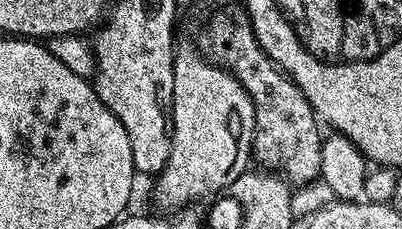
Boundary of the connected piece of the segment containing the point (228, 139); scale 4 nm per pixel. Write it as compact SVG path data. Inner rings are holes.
M181 40L175 46L174 63L174 99L172 100L172 147L166 167L155 178L156 205L160 211L175 211L196 203L199 197L208 197L211 193L222 194L244 172L250 169L253 160L252 140L256 130L256 112L250 95L238 83L233 73L220 65L208 61L195 44Z

